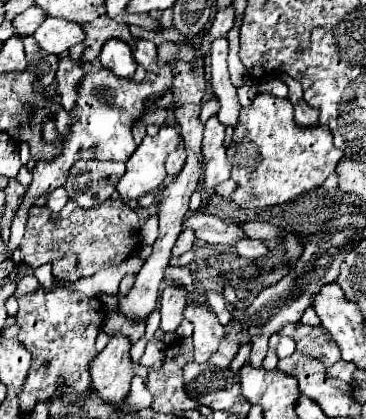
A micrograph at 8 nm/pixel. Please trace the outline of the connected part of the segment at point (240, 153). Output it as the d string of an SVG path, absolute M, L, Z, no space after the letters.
M259 93L253 103L239 113L239 125L227 147L227 157L233 165L231 179L237 183L237 191L231 199L239 207L253 209L291 201L297 195L323 185L343 157L343 151L333 147L333 137L327 127L299 127L295 123L287 99Z

